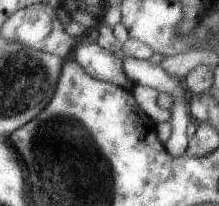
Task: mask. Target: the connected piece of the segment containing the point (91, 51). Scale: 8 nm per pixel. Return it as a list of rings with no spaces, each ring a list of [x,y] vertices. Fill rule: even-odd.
[[[87,34],[80,37],[72,58],[80,62],[89,74],[99,80],[112,82],[132,91],[137,85],[135,81],[130,81],[123,57],[101,46],[98,40],[92,41]]]

